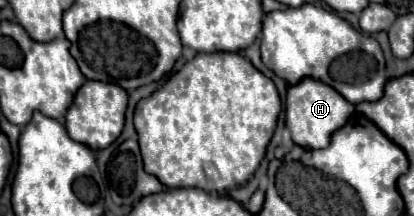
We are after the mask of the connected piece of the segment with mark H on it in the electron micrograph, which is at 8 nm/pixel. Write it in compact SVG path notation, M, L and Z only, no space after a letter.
M302 79L298 85L292 85L286 95L286 127L292 133L292 141L304 149L328 147L332 131L344 127L352 113L352 103L348 103L338 91L316 79Z

